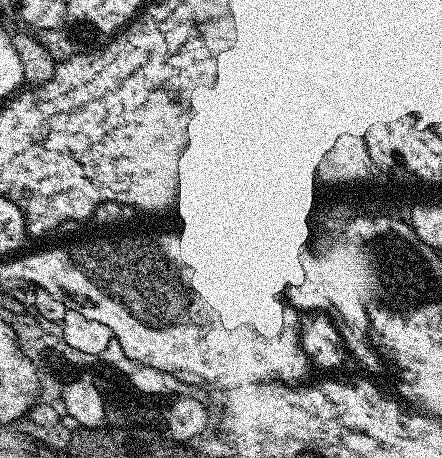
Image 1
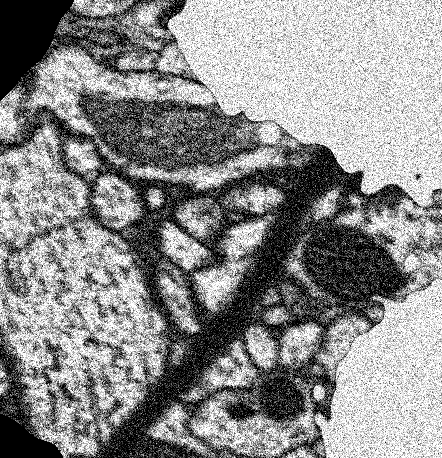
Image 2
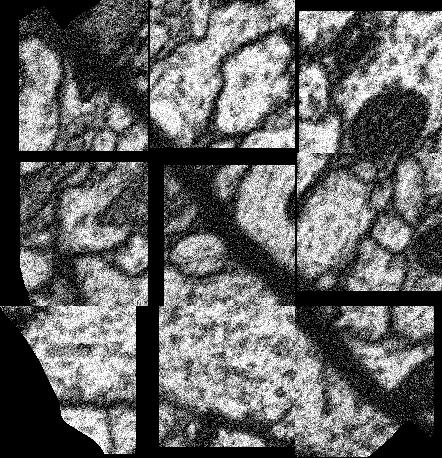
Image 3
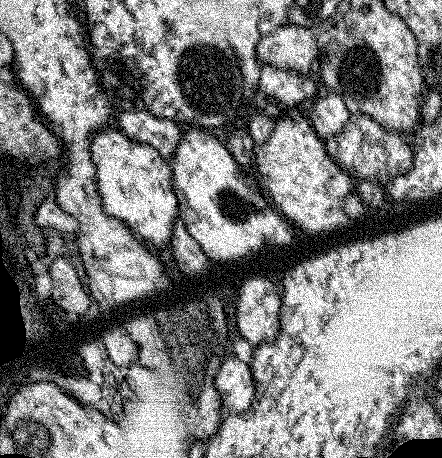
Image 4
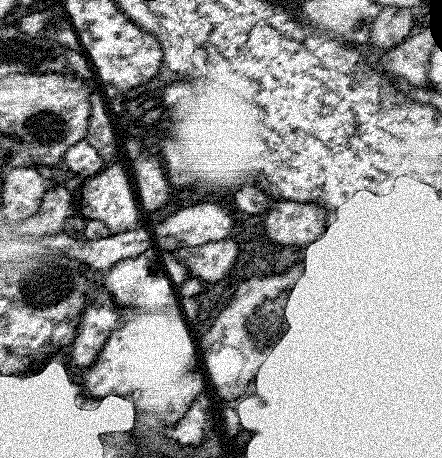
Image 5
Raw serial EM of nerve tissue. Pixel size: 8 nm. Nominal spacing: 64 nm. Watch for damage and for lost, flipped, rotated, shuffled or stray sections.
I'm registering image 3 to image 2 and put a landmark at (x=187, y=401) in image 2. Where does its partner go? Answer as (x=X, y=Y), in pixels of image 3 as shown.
(x=383, y=337)

